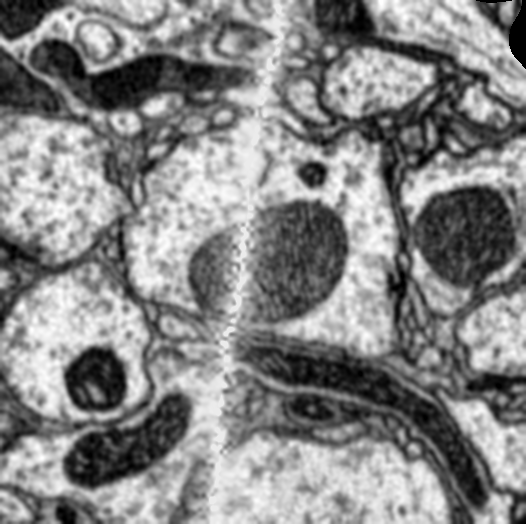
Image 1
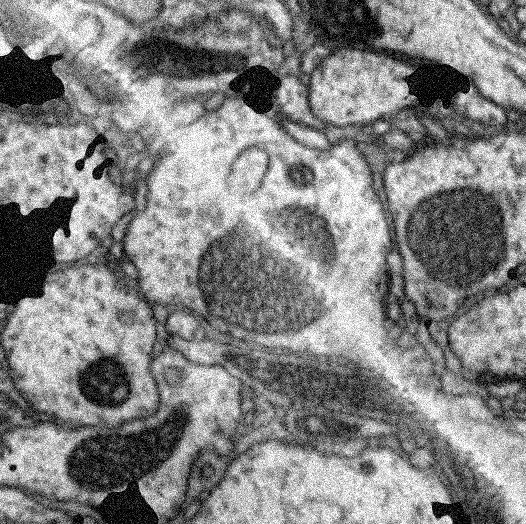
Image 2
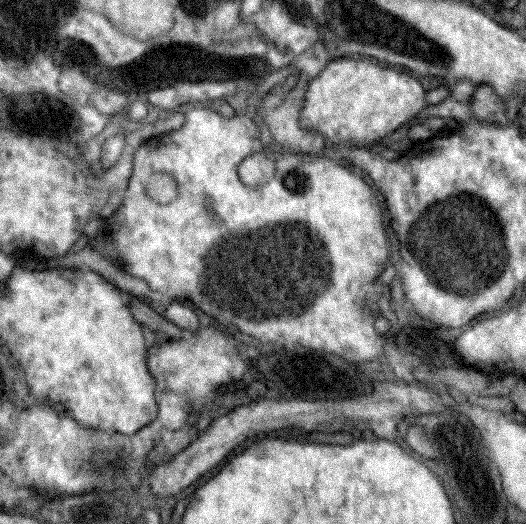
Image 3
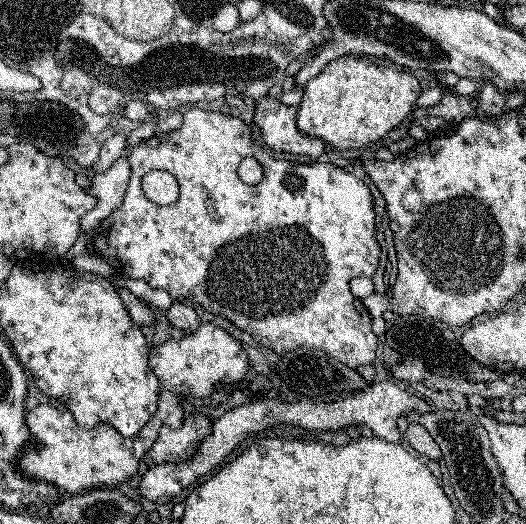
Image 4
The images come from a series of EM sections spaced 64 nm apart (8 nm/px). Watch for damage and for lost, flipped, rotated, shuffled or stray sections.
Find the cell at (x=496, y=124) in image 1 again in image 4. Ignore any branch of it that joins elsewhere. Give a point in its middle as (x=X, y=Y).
(x=491, y=102)

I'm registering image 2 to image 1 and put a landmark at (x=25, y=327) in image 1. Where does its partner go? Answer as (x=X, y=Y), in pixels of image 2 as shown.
(x=32, y=327)

